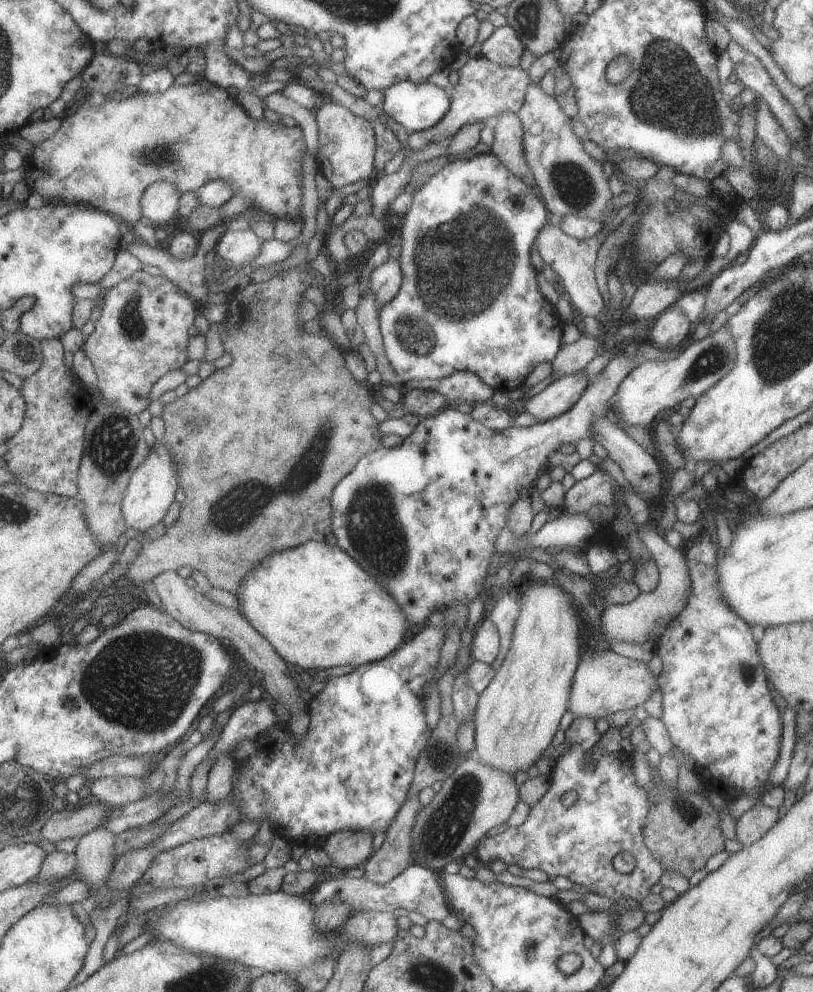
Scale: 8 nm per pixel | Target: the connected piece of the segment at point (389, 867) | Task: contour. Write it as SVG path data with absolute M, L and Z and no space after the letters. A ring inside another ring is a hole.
M412 796L400 806L394 821L387 830L384 845L375 850L365 862L365 877L377 884L387 884L414 864L412 856L412 832L415 828L419 811L423 808L419 798Z

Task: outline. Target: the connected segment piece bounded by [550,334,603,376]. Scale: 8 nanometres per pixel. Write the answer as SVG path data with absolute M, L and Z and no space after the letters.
M582 334L579 340L561 346L550 362L552 371L560 376L579 373L587 362L601 352L601 348L603 348L603 334L600 338L591 338Z

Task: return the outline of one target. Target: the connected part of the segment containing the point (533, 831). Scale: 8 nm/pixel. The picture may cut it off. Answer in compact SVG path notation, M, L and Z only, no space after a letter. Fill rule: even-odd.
M573 718L564 731L565 749L554 761L554 768L549 774L550 785L547 792L530 806L528 815L522 825L510 827L495 836L485 837L477 848L476 858L480 864L488 866L495 860L505 864L517 864L523 870L539 869L548 877L564 876L574 885L585 886L599 896L609 900L617 898L632 898L640 902L650 888L658 884L660 874L664 868L657 857L649 852L642 839L642 830L646 823L650 804L648 803L647 786L637 786L633 777L632 754L621 750L616 753L603 753L600 757L592 757L589 763L584 762L585 753L588 753L599 740L600 734L595 729L595 719ZM568 790L577 793L577 799L571 806L565 808L559 797ZM627 851L634 857L636 865L630 873L617 872L611 865L611 859L618 852Z

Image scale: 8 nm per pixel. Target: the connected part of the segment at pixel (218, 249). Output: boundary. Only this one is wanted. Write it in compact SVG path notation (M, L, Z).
M252 229L227 231L219 238L213 253L230 260L235 266L243 266L259 254L261 247L262 240Z

